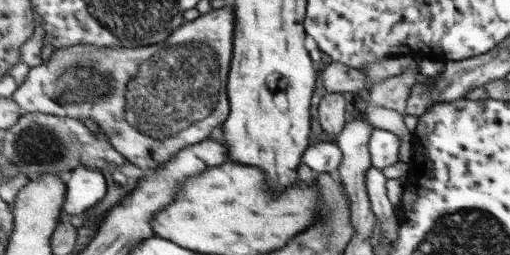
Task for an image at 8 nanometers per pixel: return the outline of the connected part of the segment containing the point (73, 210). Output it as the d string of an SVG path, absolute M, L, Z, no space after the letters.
M75 167L66 177L67 203L63 207L69 215L81 216L101 201L107 191L103 172L91 167Z

